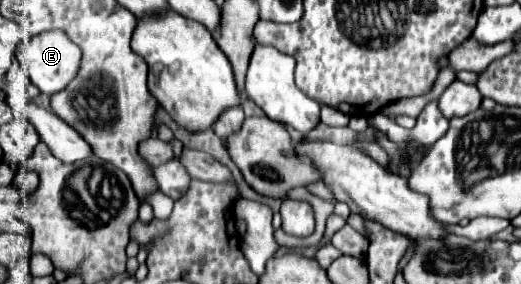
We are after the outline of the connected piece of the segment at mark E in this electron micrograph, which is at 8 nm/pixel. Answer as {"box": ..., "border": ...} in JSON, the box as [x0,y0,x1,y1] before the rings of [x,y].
{"box":[27,30,81,96],"border":[[[47,30],[41,32],[37,36],[33,36],[27,44],[27,62],[29,62],[29,76],[31,82],[47,96],[63,90],[71,78],[75,78],[75,70],[79,66],[79,58],[81,58],[81,50],[67,38],[67,34],[63,34],[63,30]]]}

